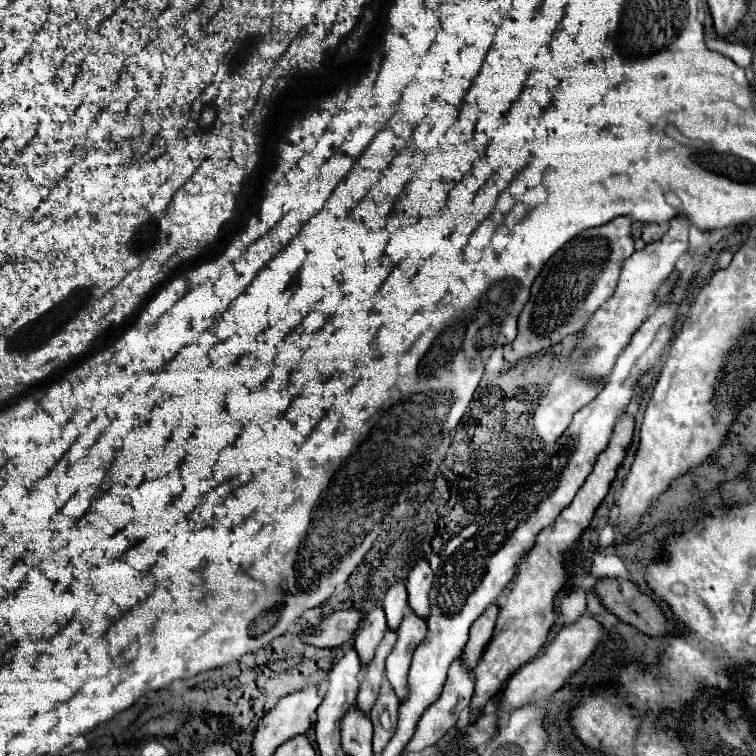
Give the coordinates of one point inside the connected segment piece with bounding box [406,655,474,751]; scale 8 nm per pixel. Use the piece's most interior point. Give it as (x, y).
(444, 714)

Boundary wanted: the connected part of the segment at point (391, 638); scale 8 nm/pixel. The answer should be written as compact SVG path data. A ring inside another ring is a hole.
M388 629L384 639L380 641L380 645L376 649L374 659L368 665L364 665L364 669L360 673L360 693L358 693L356 705L366 713L372 709L372 705L378 697L378 689L380 689L380 683L384 677L384 661L388 657L394 641L396 641L396 631Z

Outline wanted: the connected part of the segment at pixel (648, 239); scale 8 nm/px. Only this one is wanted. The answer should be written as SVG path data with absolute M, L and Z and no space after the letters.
M650 223L650 225L644 225L642 239L644 239L644 243L652 243L652 241L658 241L664 233L666 233L666 225L654 225L654 223Z

